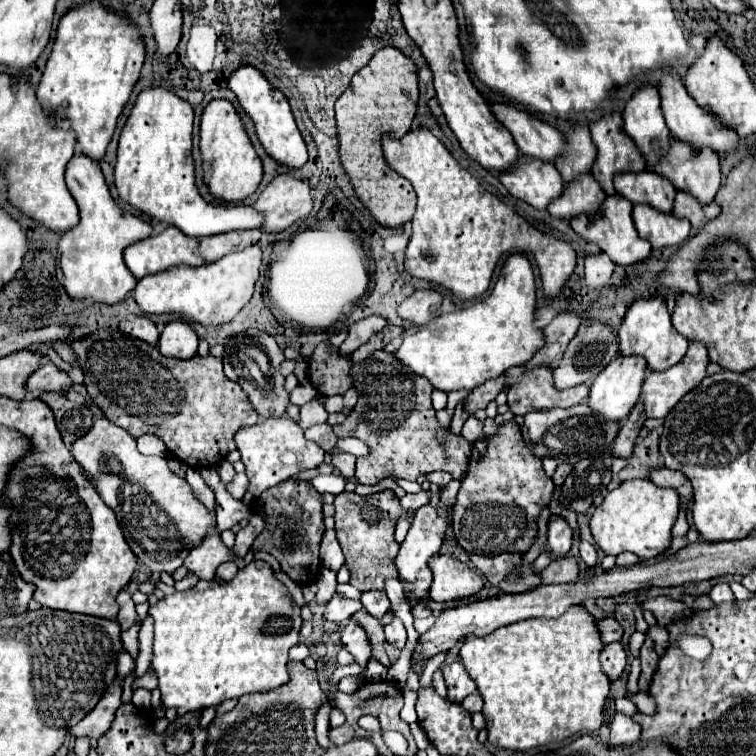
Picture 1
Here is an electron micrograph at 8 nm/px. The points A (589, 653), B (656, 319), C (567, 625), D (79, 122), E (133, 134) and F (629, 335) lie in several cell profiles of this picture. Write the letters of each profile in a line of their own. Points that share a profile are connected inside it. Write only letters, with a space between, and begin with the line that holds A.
A C
B F
D
E

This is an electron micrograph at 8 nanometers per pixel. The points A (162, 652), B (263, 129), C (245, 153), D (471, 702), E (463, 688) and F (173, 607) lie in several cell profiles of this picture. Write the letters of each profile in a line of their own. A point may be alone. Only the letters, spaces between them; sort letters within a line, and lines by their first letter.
A F
B
C
D
E

